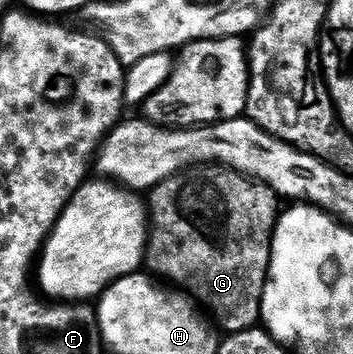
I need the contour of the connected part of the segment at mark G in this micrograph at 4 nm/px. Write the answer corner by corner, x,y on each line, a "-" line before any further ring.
194,166
178,172
158,184
147,196
150,225
149,243
145,245
145,264
150,268
148,271
188,294
206,313
213,312
212,319
218,325
221,323
226,333
258,327
261,299
269,280
273,230
279,219
277,203
279,197
275,190
240,172
234,172
232,168

